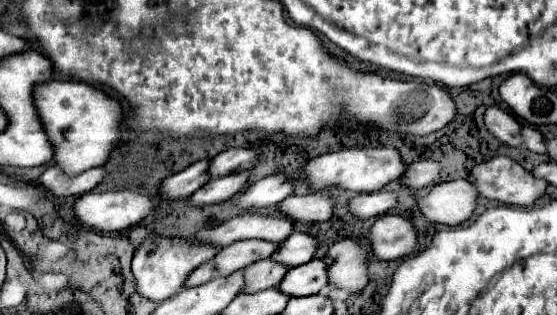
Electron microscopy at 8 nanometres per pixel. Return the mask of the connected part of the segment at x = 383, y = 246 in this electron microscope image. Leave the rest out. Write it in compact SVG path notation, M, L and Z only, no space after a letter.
M382 215L370 227L366 239L372 245L376 259L392 261L416 251L416 229L402 215Z

